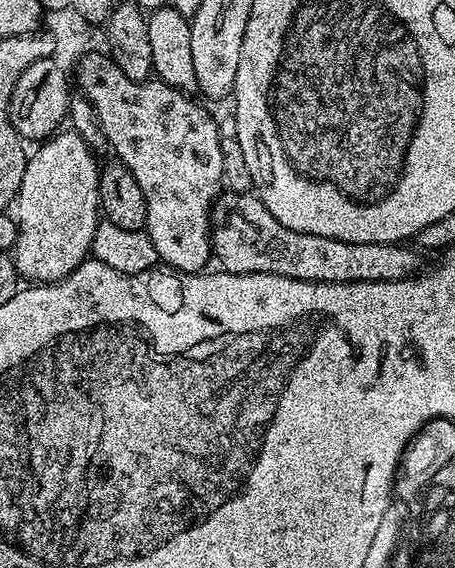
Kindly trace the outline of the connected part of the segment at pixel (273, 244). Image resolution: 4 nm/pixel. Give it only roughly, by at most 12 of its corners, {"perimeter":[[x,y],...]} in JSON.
{"perimeter":[[252,192],[213,203],[227,273],[406,281],[405,243],[347,243],[283,227]]}

